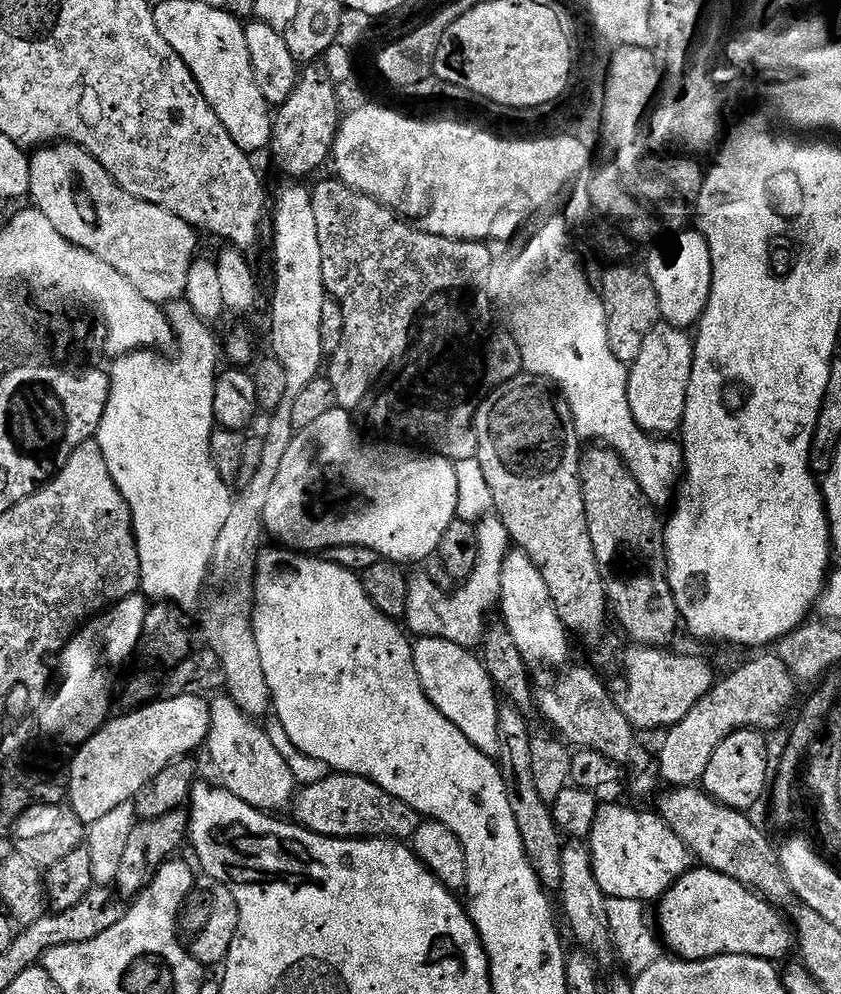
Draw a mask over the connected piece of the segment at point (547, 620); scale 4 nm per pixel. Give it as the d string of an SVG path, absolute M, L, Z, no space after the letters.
M519 550L509 551L506 562L502 566L502 590L500 591L500 603L498 612L501 612L502 623L510 630L510 635L518 645L522 658L529 662L535 662L540 652L548 664L560 664L564 666L568 660L568 639L570 633L565 628L556 613L554 602L550 598L550 589L538 574L538 566L530 562L525 552Z

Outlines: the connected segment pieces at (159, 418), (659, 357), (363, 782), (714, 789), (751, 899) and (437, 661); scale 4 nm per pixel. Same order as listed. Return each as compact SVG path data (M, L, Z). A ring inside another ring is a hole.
M181 298L173 300L167 305L168 320L172 323L172 328L176 331L176 342L174 351L176 357L167 360L164 354L156 350L141 350L130 352L126 356L113 359L111 361L110 375L110 398L106 402L106 414L102 414L100 429L95 434L94 439L102 446L102 458L106 458L106 466L110 466L110 478L122 490L122 498L132 511L132 521L134 522L134 534L138 542L138 558L140 559L140 586L145 597L156 600L184 600L187 596L196 596L204 588L204 583L214 572L216 563L216 547L218 546L218 536L222 534L222 526L226 526L226 518L230 518L230 510L234 499L233 489L220 477L218 470L214 470L214 462L210 458L210 438L217 427L216 415L214 414L214 390L216 389L216 378L220 356L222 360L222 348L216 345L216 336L212 333L213 325L209 321L198 318L188 301Z
M661 322L646 334L646 342L642 342L642 350L638 358L628 370L628 401L634 414L634 422L642 426L644 432L651 432L657 438L668 438L681 431L686 410L686 394L690 386L690 374L694 362L694 340L685 329L676 328L672 324Z
M336 772L313 784L305 784L293 796L290 805L291 819L301 828L308 828L320 836L332 836L336 840L399 840L411 841L414 830L422 822L420 813L415 812L406 802L402 802L394 794L382 790L373 780L364 776L352 776L349 772Z
M741 728L738 732L724 739L714 750L710 762L706 766L706 774L702 781L703 791L712 799L728 808L737 808L747 813L760 799L765 799L770 788L770 764L768 768L768 744L764 741L765 733L751 728Z
M703 866L693 867L682 878L675 880L660 897L658 907L660 909L657 910L656 916L654 912L654 920L658 925L658 935L663 947L668 947L672 951L669 953L681 960L709 960L715 956L753 956L780 962L780 959L794 948L794 928L782 915L781 909L775 908L769 900L762 899L751 888L742 886L742 882L734 882L734 878L726 878L726 874L718 874Z
M433 636L419 637L412 645L412 653L428 701L443 716L450 718L450 722L454 722L454 726L466 734L478 751L496 754L499 750L498 724L502 700L483 659L477 653L475 656L475 651Z

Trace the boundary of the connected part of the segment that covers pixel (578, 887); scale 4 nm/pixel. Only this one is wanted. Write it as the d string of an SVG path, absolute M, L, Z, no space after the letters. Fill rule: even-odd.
M568 842L563 845L562 856L562 886L558 889L559 907L562 909L562 920L572 927L581 949L590 953L596 959L601 969L614 964L614 949L610 934L610 921L606 919L606 902L609 897L604 895L602 886L598 886L598 878L594 878L592 854L584 842ZM564 907L564 912L563 908Z

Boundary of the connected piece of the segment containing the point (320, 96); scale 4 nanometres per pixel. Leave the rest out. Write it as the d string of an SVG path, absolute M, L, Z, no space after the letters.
M323 62L305 64L300 68L300 77L296 79L294 90L284 104L275 109L272 121L272 142L270 153L276 159L276 164L285 172L288 178L308 178L315 168L320 168L329 163L332 147L340 129L342 111L340 112L340 96L338 85L330 78L330 70Z

